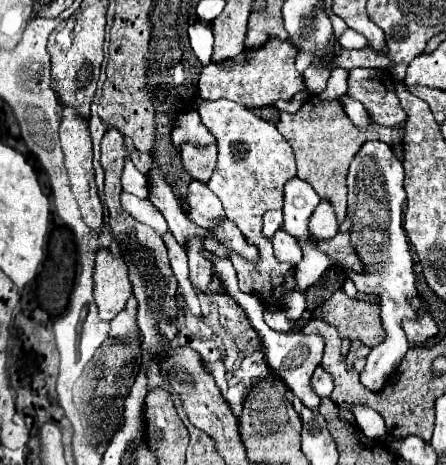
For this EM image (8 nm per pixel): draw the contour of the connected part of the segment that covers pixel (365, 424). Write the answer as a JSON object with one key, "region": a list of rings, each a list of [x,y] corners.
{"region":[[[348,405],[346,409],[354,415],[358,427],[364,431],[366,437],[370,437],[370,439],[386,437],[387,429],[384,419],[380,417],[380,413],[376,413],[376,409],[366,407],[366,405]]]}

